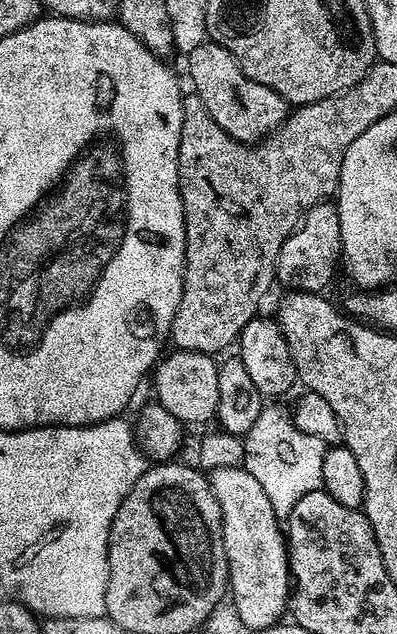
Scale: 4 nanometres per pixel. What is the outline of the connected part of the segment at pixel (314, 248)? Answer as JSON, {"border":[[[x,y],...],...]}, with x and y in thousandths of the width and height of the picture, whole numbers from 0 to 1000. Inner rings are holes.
{"border":[[[806,320],[793,323],[776,336],[763,341],[763,347],[753,350],[751,361],[725,374],[723,382],[708,390],[708,402],[703,404],[703,423],[698,426],[698,443],[708,451],[725,450],[720,454],[733,459],[751,459],[756,462],[798,462],[811,464],[814,454],[831,446],[844,437],[844,423],[851,426],[859,418],[859,352],[854,350],[854,331],[841,322],[834,320]]]}

